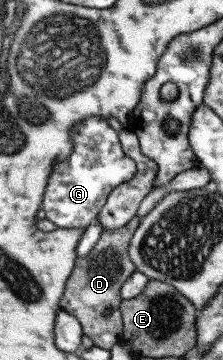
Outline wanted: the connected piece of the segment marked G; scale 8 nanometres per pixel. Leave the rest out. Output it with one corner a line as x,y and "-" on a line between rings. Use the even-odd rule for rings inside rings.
95,116
86,118
71,127
69,137
72,143
72,150
64,160
57,162
52,167
44,187
41,202
41,209
45,212
44,218
54,223
58,228
86,228
106,202
107,194
116,185
129,181
129,178
133,177
133,174
136,172
134,161
122,152
118,140
118,132
107,125
106,119

